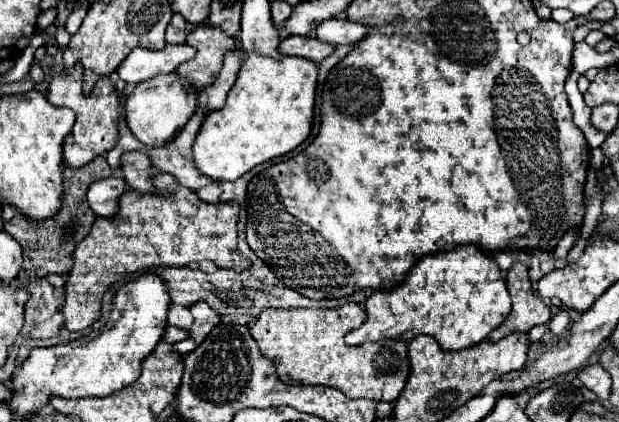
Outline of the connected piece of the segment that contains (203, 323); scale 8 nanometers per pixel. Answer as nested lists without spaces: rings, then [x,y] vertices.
[[[204,301],[194,303],[190,307],[190,311],[194,315],[194,325],[188,331],[188,339],[174,345],[174,349],[182,355],[188,355],[190,351],[194,351],[208,337],[212,327],[216,327],[220,323],[220,315],[214,309],[210,309],[208,303],[204,303]]]

